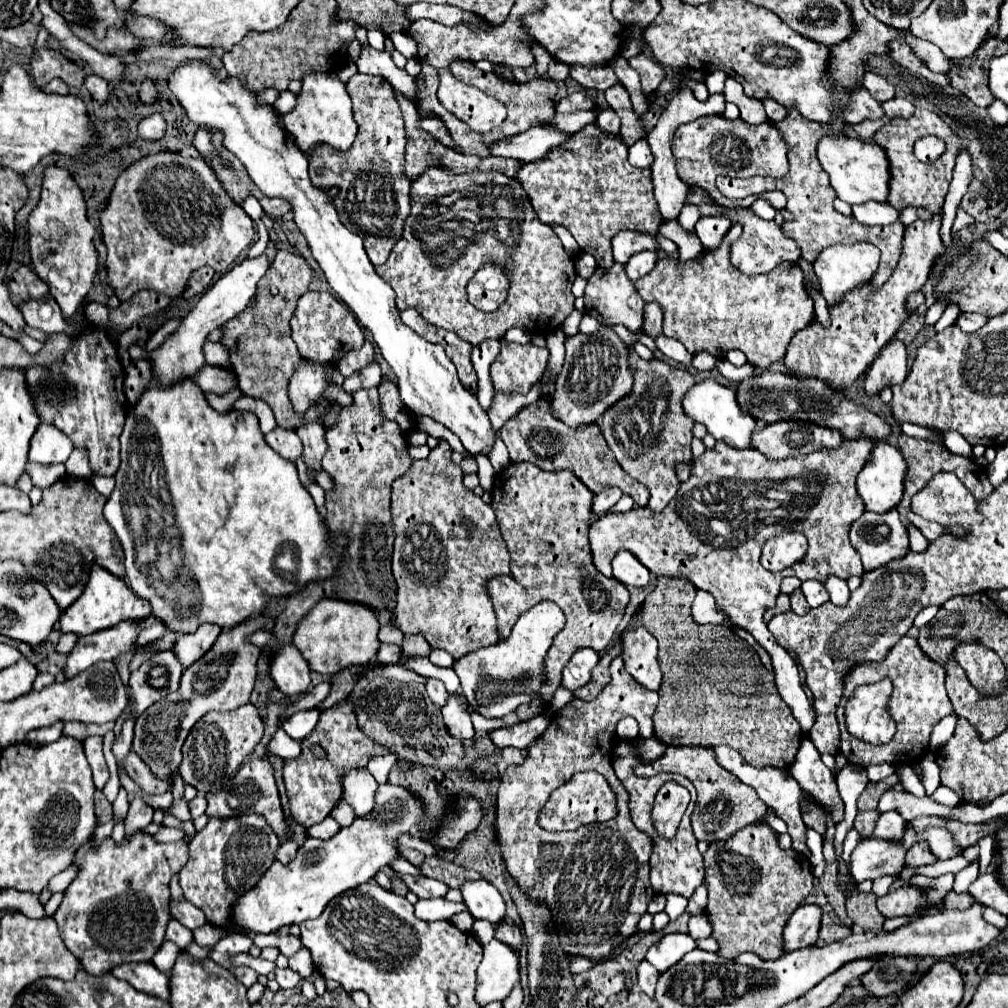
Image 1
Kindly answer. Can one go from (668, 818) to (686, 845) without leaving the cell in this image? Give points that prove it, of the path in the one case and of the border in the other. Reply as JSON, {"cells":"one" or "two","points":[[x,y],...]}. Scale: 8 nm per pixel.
{"cells":"two","points":[[658,839],[672,839],[676,835],[681,819],[683,818],[683,815],[686,811]]}

